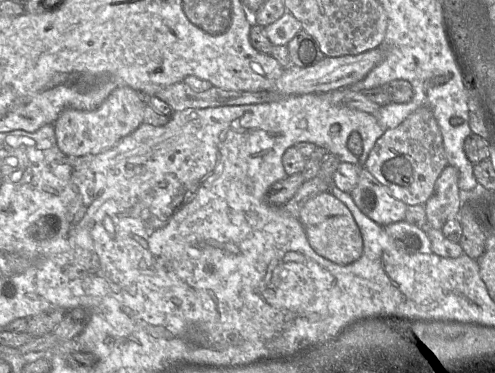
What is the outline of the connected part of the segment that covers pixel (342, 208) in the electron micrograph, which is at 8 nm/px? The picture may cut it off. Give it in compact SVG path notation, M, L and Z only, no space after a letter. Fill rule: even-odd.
M329 191L310 198L299 213L309 244L322 257L339 265L350 264L363 253L363 238L360 229L347 206Z

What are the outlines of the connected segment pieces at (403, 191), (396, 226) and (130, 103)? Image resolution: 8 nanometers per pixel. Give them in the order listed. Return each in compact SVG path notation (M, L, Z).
M420 107L411 113L402 123L384 131L369 153L364 167L384 186L391 194L407 205L425 204L434 191L435 182L442 170L448 165L443 138L439 125L429 107Z
M404 220L384 226L397 248L408 254L432 253L426 230Z
M122 86L114 89L94 110L66 108L53 123L57 145L64 154L70 156L104 152L143 123L145 105L146 98L141 93L128 86Z

